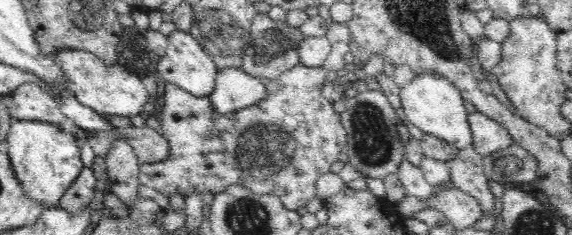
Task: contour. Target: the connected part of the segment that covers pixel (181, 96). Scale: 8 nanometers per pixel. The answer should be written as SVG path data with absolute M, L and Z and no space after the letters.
M298 64L274 79L260 79L266 88L266 97L229 115L215 113L209 97L196 97L173 83L163 84L162 111L158 120L159 130L169 143L170 155L162 161L141 164L139 180L142 185L160 191L166 197L179 193L184 198L190 193L213 193L216 196L228 187L241 185L258 195L279 197L286 209L302 209L316 197L318 179L330 171L330 165L338 161L347 143L341 114L334 111L333 103L322 96L324 81L330 76L326 68Z

